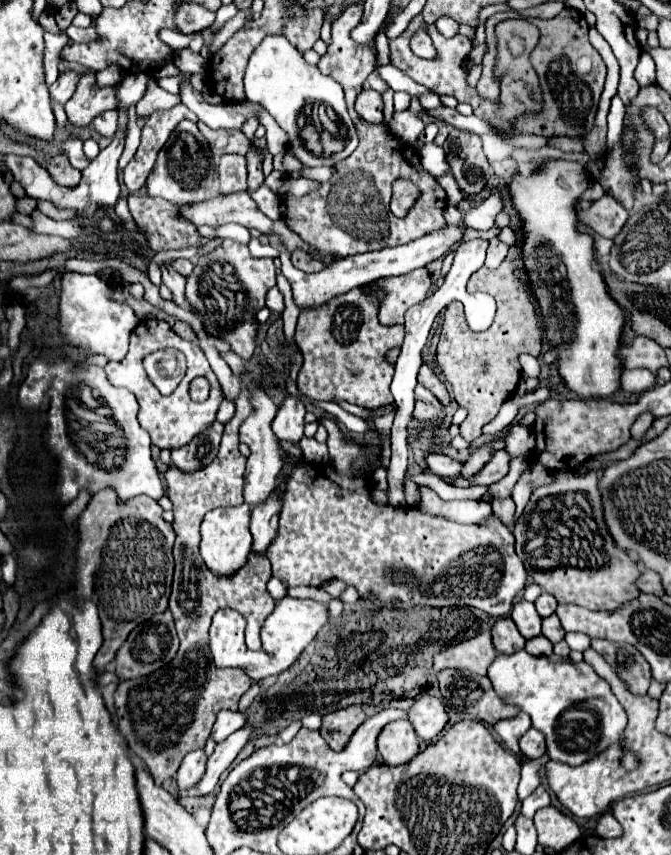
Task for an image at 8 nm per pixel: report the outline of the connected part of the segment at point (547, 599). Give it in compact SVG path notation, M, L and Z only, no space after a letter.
M543 592L543 594L535 600L535 606L537 606L539 616L541 616L541 618L547 618L549 614L555 612L555 608L557 608L557 600L555 600L555 596Z

